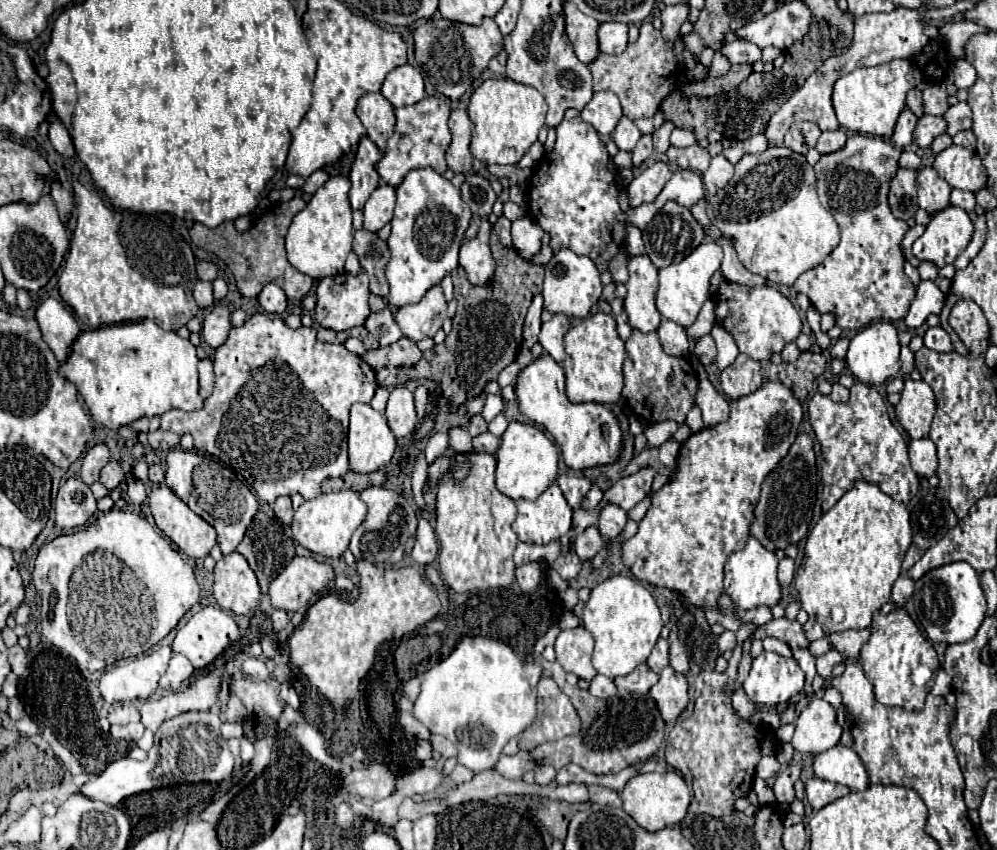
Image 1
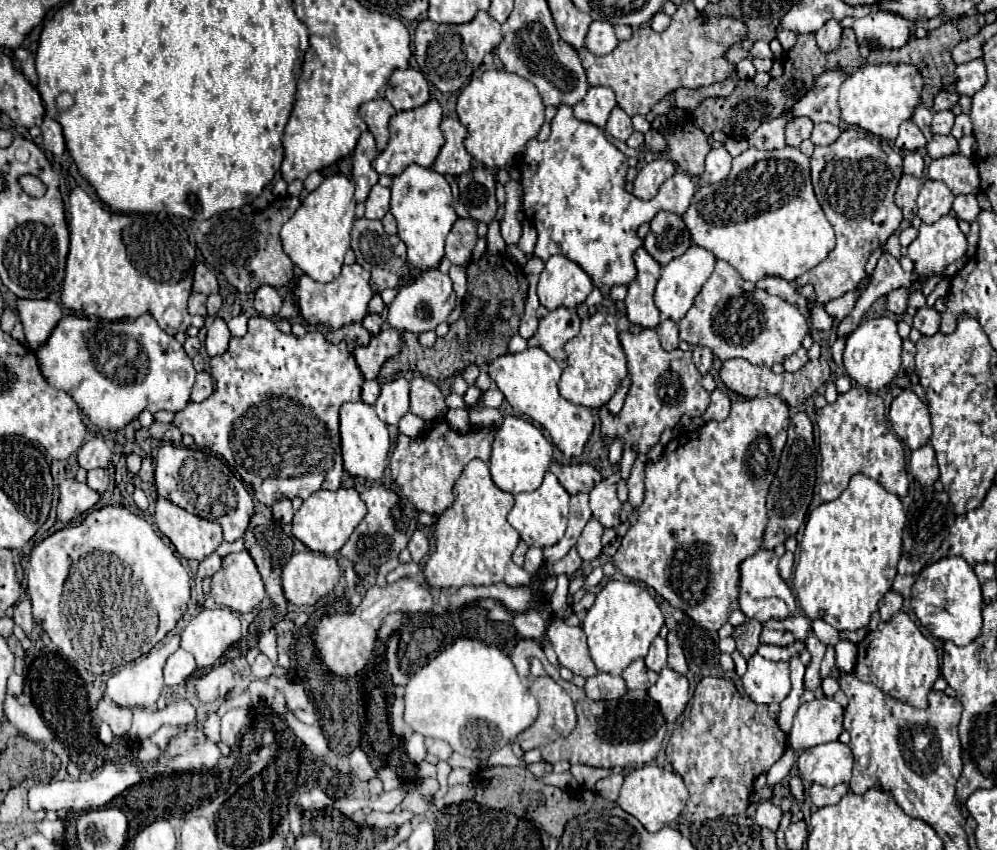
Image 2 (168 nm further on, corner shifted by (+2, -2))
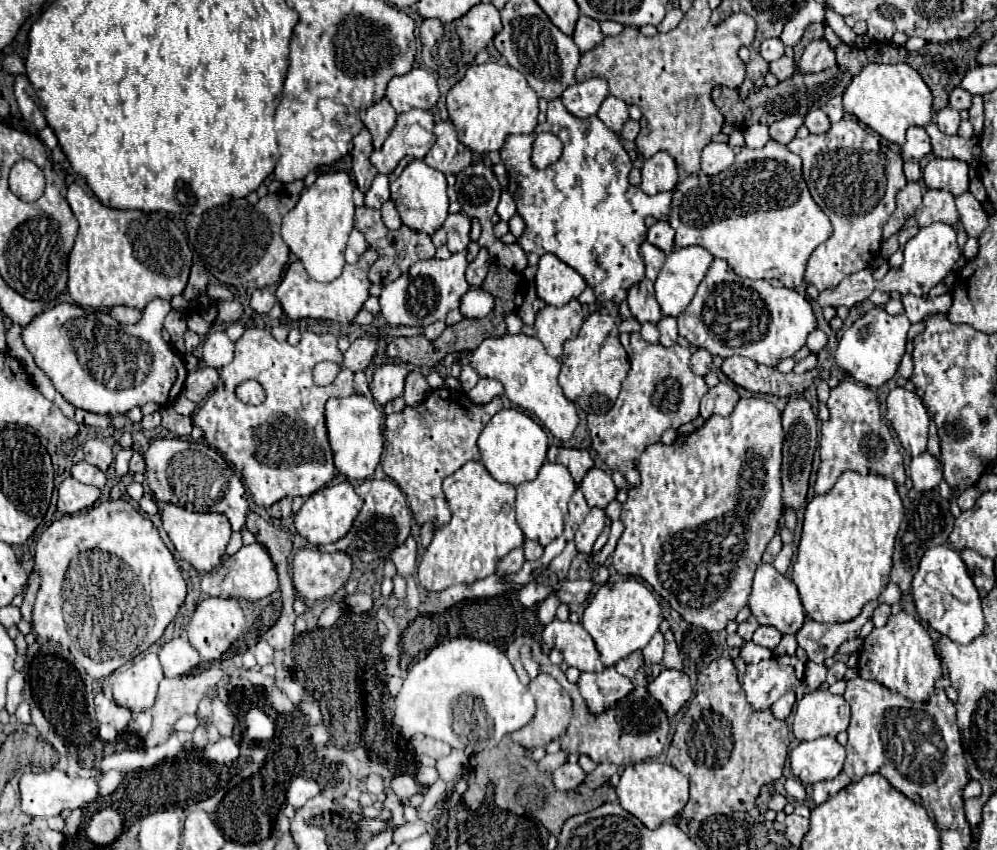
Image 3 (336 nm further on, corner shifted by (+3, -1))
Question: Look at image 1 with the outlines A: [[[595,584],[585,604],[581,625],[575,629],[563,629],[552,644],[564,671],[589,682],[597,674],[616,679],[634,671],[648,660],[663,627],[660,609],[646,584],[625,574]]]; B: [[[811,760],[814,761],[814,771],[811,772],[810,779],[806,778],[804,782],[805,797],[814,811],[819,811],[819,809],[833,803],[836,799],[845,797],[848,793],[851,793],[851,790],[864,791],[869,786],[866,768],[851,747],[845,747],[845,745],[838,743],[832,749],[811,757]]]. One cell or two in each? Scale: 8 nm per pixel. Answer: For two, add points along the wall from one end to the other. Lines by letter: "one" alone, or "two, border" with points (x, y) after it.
A: two, border (582, 623), (593, 639), (590, 661), (597, 673)
B: two, border (811, 775), (830, 782), (844, 784), (850, 790)

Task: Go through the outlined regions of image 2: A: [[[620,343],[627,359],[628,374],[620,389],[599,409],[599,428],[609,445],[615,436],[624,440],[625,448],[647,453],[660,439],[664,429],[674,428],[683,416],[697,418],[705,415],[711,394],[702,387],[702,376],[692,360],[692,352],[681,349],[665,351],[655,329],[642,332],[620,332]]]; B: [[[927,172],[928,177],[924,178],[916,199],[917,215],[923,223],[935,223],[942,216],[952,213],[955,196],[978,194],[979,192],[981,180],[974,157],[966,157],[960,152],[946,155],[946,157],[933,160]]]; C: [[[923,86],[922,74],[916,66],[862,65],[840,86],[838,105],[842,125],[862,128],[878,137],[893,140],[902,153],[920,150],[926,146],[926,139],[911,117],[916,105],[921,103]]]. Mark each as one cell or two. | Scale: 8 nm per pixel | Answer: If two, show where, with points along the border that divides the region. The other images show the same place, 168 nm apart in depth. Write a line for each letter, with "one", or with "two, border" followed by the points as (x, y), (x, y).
A: two, border (628, 375), (628, 388), (621, 408), (615, 415), (604, 408)
B: two, border (927, 177), (941, 180), (954, 196)
C: two, border (910, 120), (906, 119), (899, 126), (894, 140)

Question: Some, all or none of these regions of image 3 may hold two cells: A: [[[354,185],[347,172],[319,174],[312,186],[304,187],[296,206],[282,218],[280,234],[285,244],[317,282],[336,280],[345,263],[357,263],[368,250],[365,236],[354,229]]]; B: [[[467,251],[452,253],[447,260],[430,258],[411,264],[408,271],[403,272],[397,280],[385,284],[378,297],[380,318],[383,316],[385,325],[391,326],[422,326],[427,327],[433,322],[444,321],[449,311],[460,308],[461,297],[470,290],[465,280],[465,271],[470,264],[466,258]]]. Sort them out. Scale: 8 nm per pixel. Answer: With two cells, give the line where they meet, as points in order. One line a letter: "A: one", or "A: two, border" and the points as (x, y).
A: two, border (354, 229), (348, 235), (344, 250), (343, 256), (346, 262)
B: one

